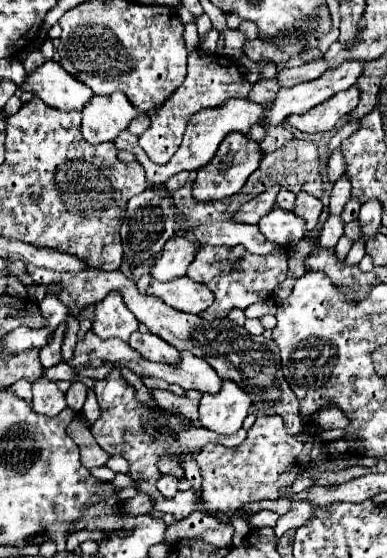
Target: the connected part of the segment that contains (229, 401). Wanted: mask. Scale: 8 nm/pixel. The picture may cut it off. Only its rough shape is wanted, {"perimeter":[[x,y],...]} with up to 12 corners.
{"perimeter":[[225,380],[217,396],[203,394],[199,424],[235,434],[249,408],[237,384]]}

